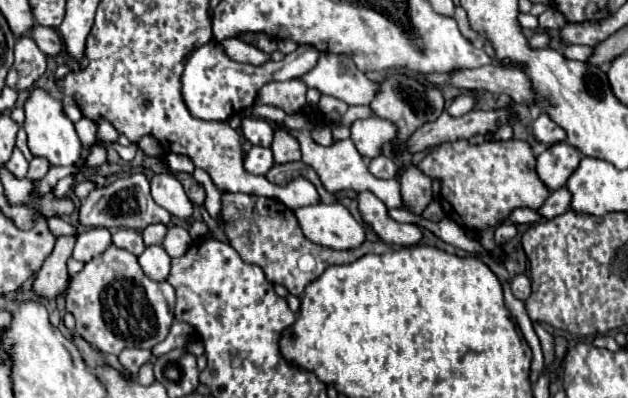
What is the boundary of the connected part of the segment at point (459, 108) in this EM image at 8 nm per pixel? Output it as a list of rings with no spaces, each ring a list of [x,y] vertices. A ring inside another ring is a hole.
[[[461,95],[457,99],[453,99],[453,103],[449,105],[447,113],[451,117],[461,117],[467,113],[467,111],[473,110],[475,106],[475,99],[473,97],[467,97],[467,95]]]

